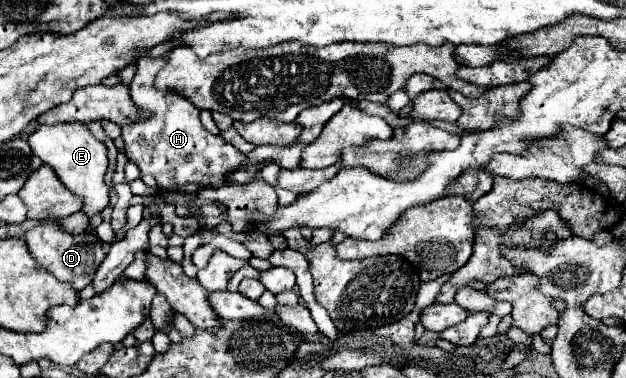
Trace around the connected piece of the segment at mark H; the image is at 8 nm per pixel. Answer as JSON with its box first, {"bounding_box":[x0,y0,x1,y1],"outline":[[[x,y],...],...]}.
{"bounding_box":[121,58,247,190],"outline":[[[139,58],[137,74],[129,84],[133,104],[147,116],[137,118],[121,126],[121,138],[125,142],[125,154],[135,162],[141,174],[151,174],[161,190],[181,190],[187,184],[199,184],[203,188],[221,188],[231,184],[235,170],[245,164],[247,156],[221,136],[211,134],[199,122],[195,104],[185,100],[179,92],[155,88],[155,76],[165,68],[167,58]]]}

